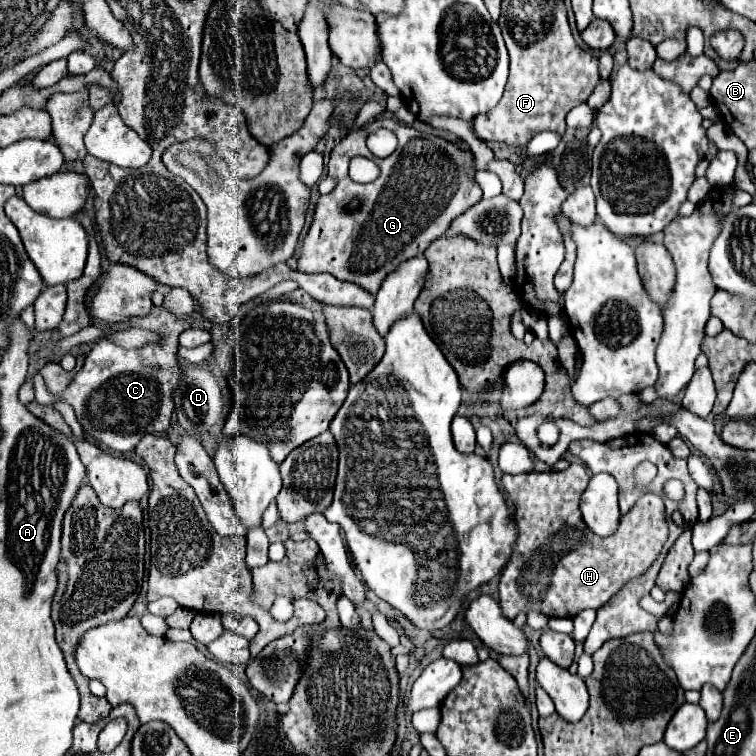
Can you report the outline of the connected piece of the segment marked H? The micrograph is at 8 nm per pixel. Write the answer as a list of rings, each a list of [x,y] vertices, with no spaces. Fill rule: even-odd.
[[[571,463],[567,471],[547,473],[523,473],[503,475],[501,485],[515,505],[515,525],[519,535],[513,543],[513,553],[499,581],[501,609],[507,619],[515,619],[519,613],[539,611],[547,617],[575,617],[583,609],[599,609],[605,605],[627,581],[643,575],[653,561],[659,557],[663,543],[667,541],[669,529],[665,523],[663,499],[651,493],[643,493],[635,507],[621,517],[619,529],[611,537],[597,537],[583,521],[579,499],[589,483],[589,473],[583,465]]]

